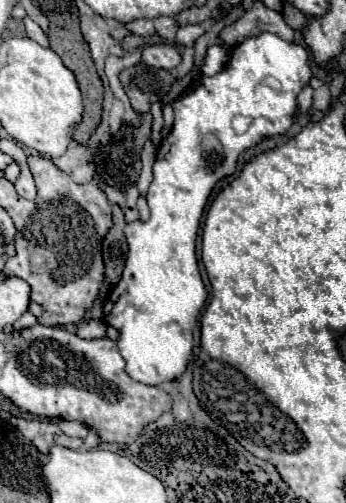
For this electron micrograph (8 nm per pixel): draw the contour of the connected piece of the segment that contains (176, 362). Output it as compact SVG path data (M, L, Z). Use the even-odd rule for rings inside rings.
M262 33L236 45L232 49L230 63L220 73L214 77L202 77L190 93L178 97L172 103L174 125L170 135L164 139L162 149L156 153L154 181L150 183L146 197L150 205L150 219L146 223L134 221L126 225L126 267L122 279L104 303L104 321L120 331L118 349L126 361L126 373L130 373L134 381L162 385L186 371L194 351L198 315L208 297L196 259L196 237L208 197L218 181L236 173L236 163L242 151L258 145L266 137L284 135L290 129L298 111L296 97L308 85L310 77L312 69L304 47L288 43L274 33ZM238 115L242 115L242 120L232 121Z

